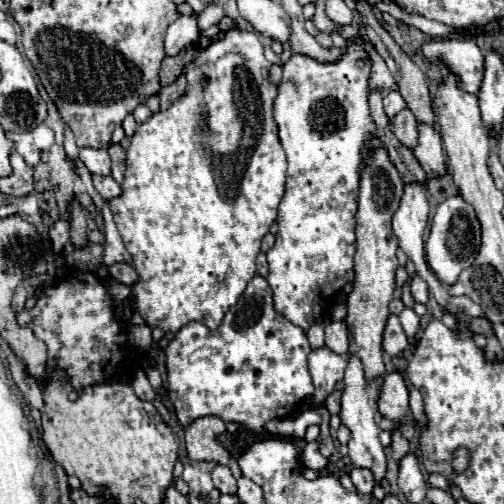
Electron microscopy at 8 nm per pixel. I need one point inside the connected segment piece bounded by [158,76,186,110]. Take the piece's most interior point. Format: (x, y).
(167, 94)

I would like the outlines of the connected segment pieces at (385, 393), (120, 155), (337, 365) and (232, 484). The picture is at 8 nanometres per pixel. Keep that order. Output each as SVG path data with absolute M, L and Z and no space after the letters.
M398 372L384 376L384 386L382 386L382 394L378 400L378 410L382 416L386 416L394 422L398 422L402 416L406 416L410 412L408 386Z
M110 144L108 154L112 158L112 176L116 178L116 182L122 182L126 170L126 150L120 144Z
M320 348L310 352L308 356L308 370L314 382L314 406L324 404L324 400L328 398L328 394L334 390L336 382L344 378L344 370L346 370L348 358L346 356L338 356L334 352L330 352L328 348Z
M216 464L216 466L212 468L210 476L212 476L214 486L216 486L222 494L236 494L236 478L232 476L232 472L230 472L228 466Z

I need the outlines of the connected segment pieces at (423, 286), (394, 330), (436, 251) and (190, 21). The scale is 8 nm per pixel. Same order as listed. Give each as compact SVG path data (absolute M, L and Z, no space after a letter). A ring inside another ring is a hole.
M416 274L414 280L410 282L410 290L412 290L412 296L414 296L416 302L420 302L420 304L426 304L426 302L428 302L428 298L430 298L428 284L426 284L418 274Z
M394 314L388 318L382 346L384 346L384 352L386 352L388 356L392 356L392 358L394 358L394 356L400 356L400 354L408 348L408 338L406 338L406 334L404 334L404 328L402 328L398 316L394 316Z
M452 196L444 200L432 218L430 236L426 242L426 262L438 276L442 284L456 284L462 270L472 266L480 248L480 222L472 210L460 196Z
M180 16L176 22L172 22L168 26L166 40L164 40L166 56L176 56L188 44L196 42L198 36L200 34L198 34L198 26L196 26L196 16Z

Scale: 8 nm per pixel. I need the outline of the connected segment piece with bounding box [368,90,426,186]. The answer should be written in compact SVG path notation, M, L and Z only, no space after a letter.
M370 90L370 96L368 96L368 104L370 104L370 112L372 112L372 120L376 122L376 128L378 128L378 138L382 140L384 148L388 150L388 156L390 160L394 162L400 178L406 182L406 184L412 184L412 182L418 182L418 184L424 184L426 186L426 172L422 170L420 162L416 160L416 156L412 154L410 148L402 146L396 136L392 134L390 126L388 126L388 116L384 114L384 108L382 108L382 94L378 90Z

